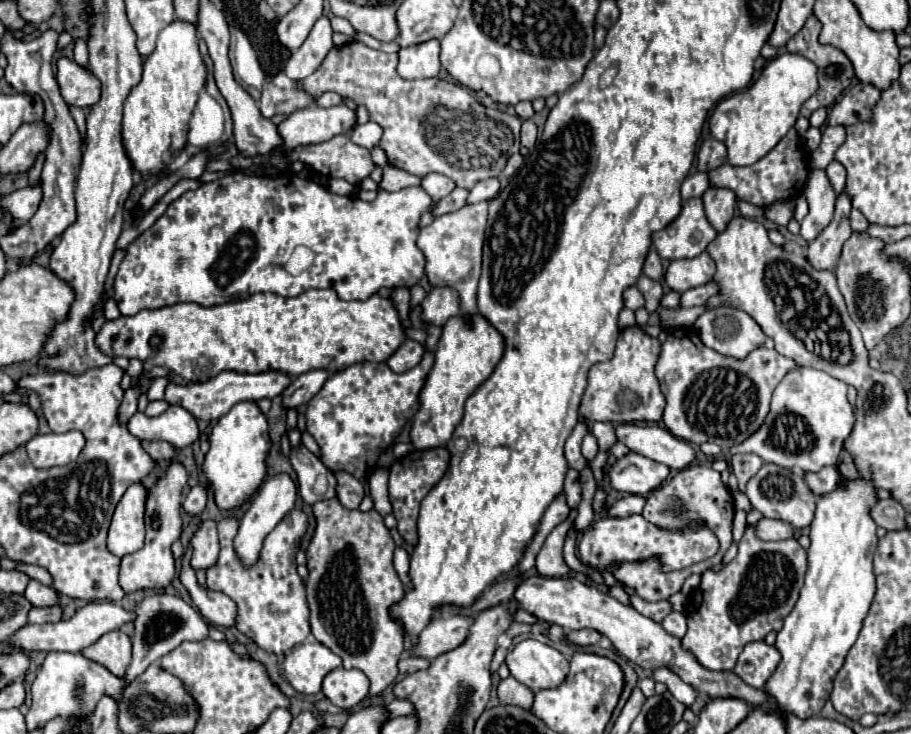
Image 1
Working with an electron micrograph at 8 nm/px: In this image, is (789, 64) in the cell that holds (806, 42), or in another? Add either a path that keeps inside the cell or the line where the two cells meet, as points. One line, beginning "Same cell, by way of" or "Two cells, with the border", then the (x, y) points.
Two cells, with the border (784, 50), (791, 54), (798, 54), (800, 57), (806, 58), (806, 61), (813, 62), (818, 70), (818, 90), (803, 104), (800, 115)

